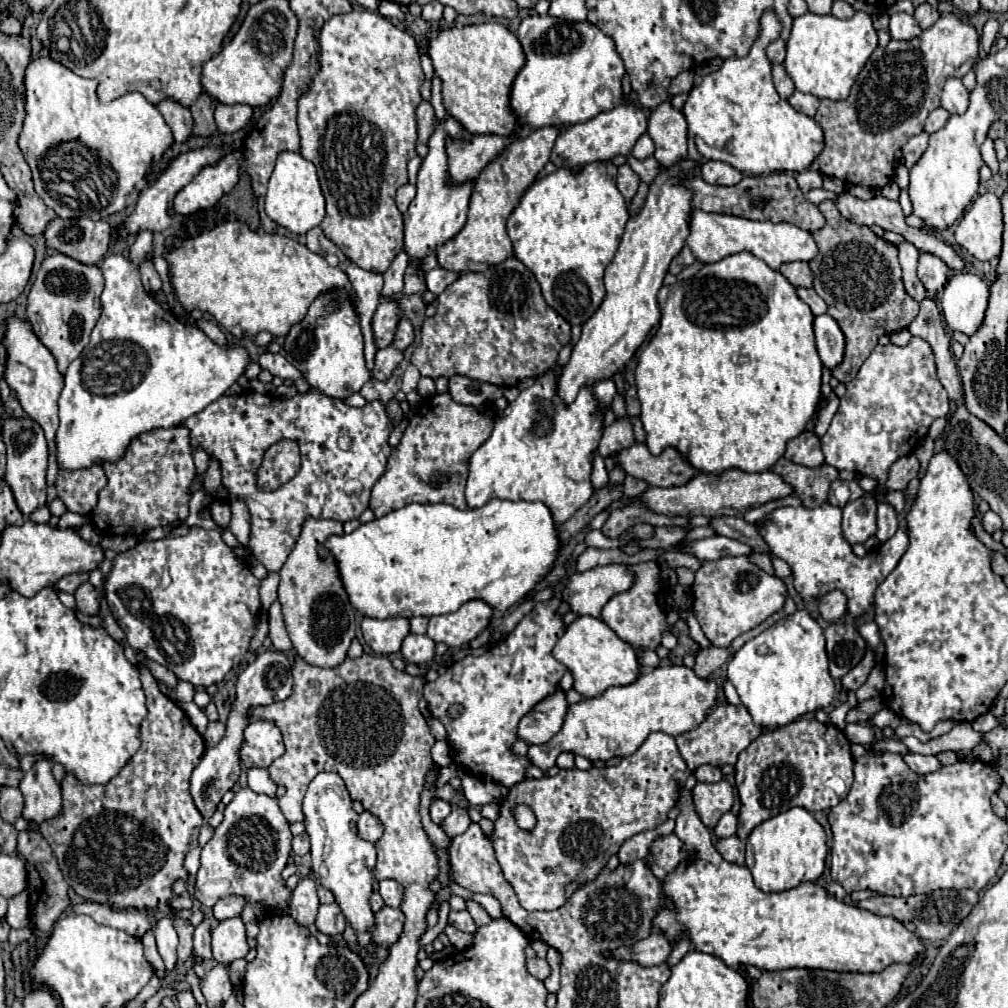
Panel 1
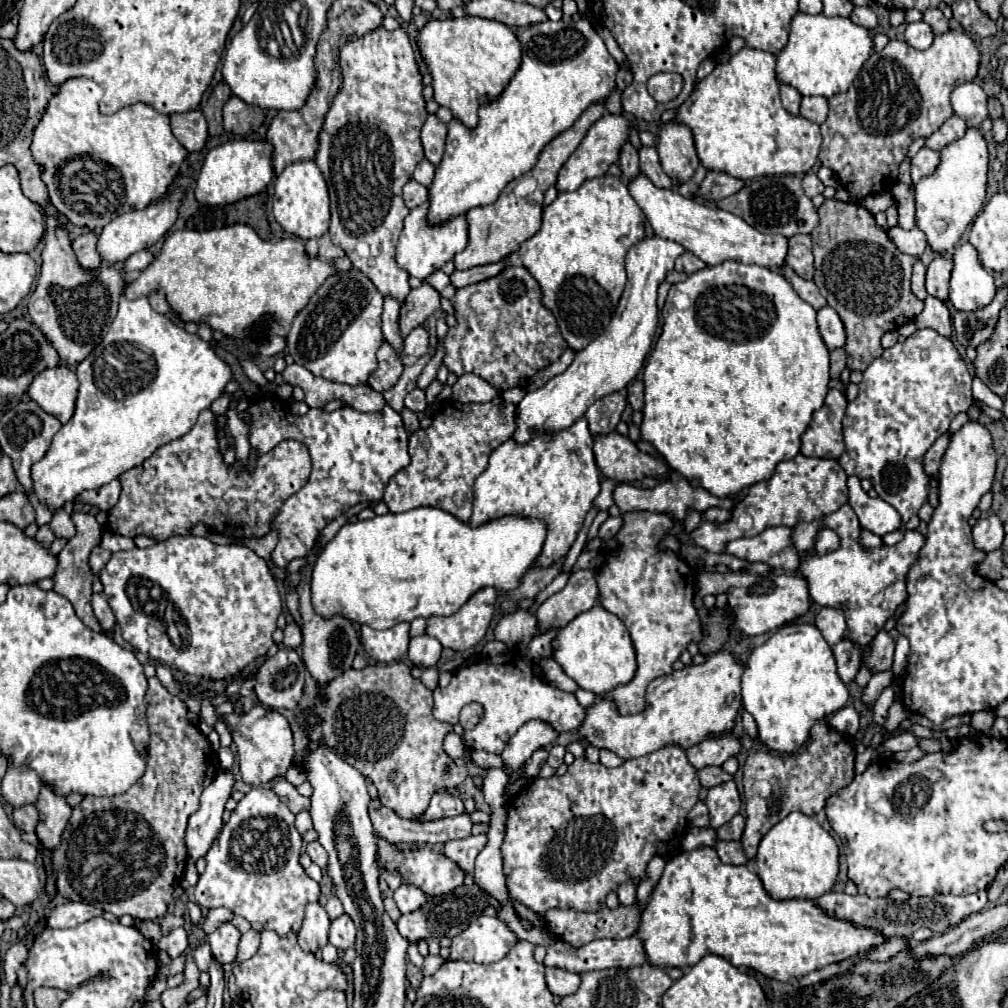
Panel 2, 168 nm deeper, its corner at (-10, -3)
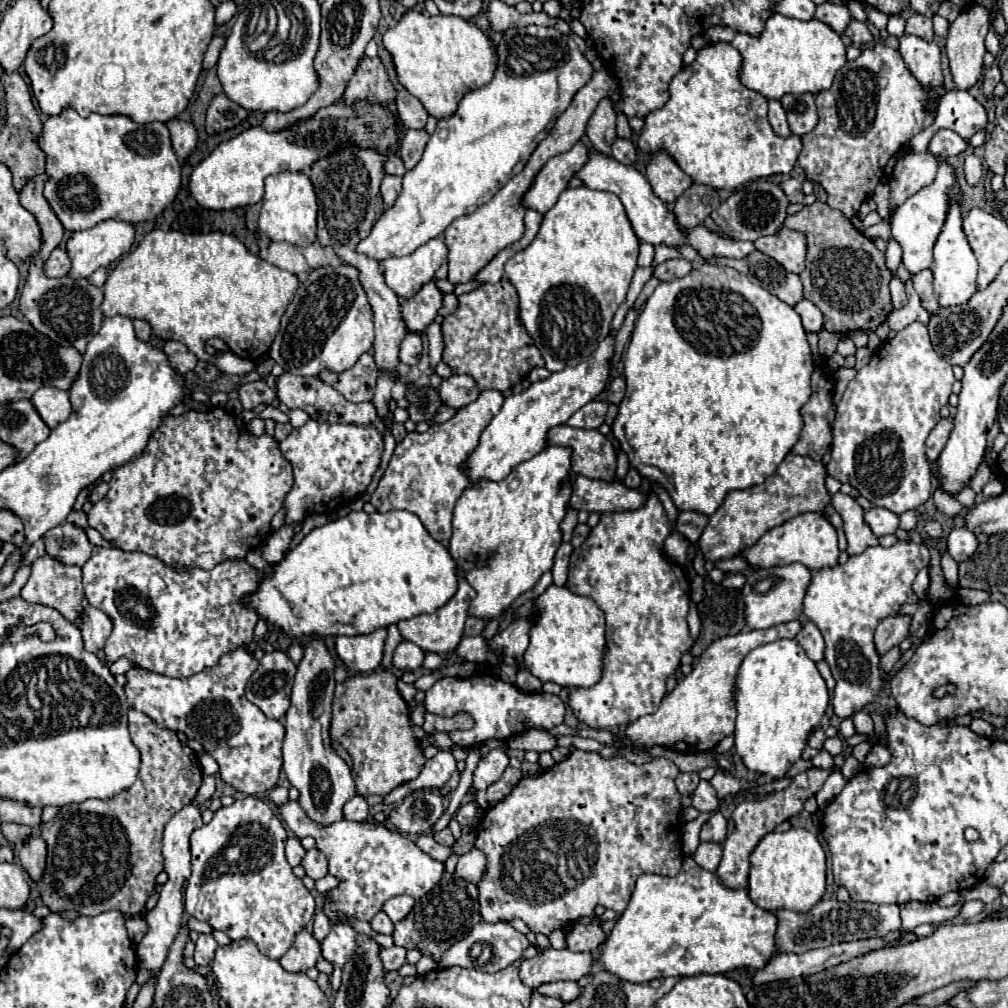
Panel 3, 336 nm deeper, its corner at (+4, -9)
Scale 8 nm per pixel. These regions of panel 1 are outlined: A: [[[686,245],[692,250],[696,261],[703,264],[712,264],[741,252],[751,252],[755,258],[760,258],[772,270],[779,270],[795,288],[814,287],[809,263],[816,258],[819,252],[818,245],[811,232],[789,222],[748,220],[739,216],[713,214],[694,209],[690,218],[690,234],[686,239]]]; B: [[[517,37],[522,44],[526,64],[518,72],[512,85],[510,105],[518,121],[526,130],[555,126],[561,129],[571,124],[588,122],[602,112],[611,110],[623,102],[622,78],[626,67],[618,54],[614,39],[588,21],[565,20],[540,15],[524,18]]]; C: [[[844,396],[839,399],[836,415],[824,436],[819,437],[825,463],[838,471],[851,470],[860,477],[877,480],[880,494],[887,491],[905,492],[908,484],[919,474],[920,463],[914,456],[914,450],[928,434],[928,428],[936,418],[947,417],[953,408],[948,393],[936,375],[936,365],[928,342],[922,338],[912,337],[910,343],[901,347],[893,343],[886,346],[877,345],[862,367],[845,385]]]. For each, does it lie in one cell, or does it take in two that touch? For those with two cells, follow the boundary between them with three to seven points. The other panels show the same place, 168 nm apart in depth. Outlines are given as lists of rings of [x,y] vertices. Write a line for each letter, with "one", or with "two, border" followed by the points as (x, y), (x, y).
A: two, border (808, 263), (806, 261), (789, 261), (784, 263), (779, 269)
B: one
C: two, border (912, 453), (902, 455), (887, 469), (883, 483), (887, 490)

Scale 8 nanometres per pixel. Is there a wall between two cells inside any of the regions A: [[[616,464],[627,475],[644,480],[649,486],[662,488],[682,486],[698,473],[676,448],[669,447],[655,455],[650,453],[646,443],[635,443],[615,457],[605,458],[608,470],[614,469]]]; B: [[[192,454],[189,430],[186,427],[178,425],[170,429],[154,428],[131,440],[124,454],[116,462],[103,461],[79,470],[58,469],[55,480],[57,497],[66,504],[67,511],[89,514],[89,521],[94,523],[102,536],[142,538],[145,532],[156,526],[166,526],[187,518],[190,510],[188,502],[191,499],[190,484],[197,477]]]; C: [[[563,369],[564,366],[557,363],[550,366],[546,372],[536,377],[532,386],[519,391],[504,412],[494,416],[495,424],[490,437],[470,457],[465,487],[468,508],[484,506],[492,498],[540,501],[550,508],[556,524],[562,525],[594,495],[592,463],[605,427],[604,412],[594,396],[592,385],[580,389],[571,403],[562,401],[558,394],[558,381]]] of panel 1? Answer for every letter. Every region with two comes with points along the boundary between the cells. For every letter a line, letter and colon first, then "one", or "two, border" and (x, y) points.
A: one
B: two, border (101, 463), (106, 482), (97, 493), (97, 502), (89, 513)
C: one

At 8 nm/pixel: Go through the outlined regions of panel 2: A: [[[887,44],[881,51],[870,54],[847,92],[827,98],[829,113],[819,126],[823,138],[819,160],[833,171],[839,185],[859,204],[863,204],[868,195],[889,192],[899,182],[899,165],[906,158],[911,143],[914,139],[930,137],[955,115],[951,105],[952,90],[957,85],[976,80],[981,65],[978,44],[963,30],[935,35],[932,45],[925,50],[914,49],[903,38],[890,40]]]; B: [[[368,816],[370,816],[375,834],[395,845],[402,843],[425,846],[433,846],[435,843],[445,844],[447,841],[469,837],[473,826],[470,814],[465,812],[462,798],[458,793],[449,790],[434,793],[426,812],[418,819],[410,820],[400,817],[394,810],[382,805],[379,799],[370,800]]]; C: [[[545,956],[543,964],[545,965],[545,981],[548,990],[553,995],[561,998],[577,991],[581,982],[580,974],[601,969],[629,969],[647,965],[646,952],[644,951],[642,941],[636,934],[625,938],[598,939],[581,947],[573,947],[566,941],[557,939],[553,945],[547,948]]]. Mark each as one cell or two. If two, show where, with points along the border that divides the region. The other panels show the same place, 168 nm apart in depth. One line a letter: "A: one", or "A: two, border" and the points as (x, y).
A: one
B: two, border (465, 812), (456, 816), (429, 821), (420, 820)
C: two, border (545, 967), (564, 968), (579, 974)

